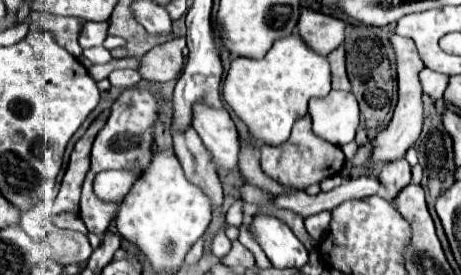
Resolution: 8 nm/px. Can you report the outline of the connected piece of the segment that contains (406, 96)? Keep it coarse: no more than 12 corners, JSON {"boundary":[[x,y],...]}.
{"boundary":[[389,37],[399,101],[367,167],[405,157],[423,127],[425,67],[411,39]]}

